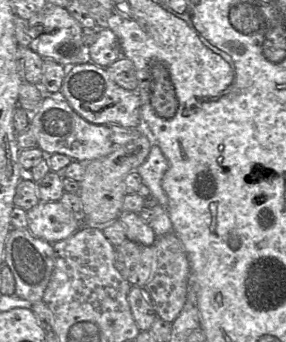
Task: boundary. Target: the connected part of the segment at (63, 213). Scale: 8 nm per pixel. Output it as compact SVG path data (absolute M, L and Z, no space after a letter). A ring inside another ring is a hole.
M59 201L39 202L27 210L27 229L37 238L51 244L71 237L81 228L84 215L74 214Z

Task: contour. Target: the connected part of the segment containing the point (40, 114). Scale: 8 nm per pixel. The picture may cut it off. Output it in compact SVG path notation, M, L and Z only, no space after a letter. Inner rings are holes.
M53 93L53 94L44 94L42 99L42 104L40 110L37 112L37 114L31 119L30 121L30 128L33 130L34 135L37 139L38 148L40 148L47 157L52 154L64 154L73 160L79 161L79 162L89 162L95 159L99 159L101 157L105 157L109 155L111 152L115 150L115 146L123 146L123 145L115 145L111 139L111 128L109 125L98 125L93 124L82 118L78 113L76 113L71 106L68 104L68 102L61 96L60 93Z

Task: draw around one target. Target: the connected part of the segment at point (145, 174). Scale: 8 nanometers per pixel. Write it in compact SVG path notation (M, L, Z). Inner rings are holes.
M152 145L145 162L135 170L141 175L143 183L151 191L151 195L162 205L168 204L167 195L163 189L163 177L169 168L166 157L157 145Z

